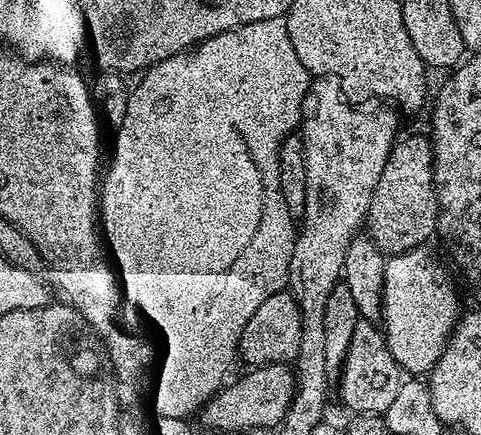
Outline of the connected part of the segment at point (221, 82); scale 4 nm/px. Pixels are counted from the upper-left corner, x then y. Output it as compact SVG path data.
M281 17L256 20L252 24L218 34L201 46L158 63L145 71L143 78L146 79L142 83L139 81L134 88L136 105L133 119L129 127L117 131L114 155L111 158L109 155L100 182L100 229L113 269L120 275L120 314L125 325L134 332L151 326L162 337L162 359L158 362L158 383L154 386L153 405L160 411L162 418L189 419L190 414L197 415L227 381L226 373L234 358L236 362L239 357L244 328L248 328L248 322L252 316L256 316L256 308L260 308L268 296L287 289L286 281L289 278L291 281L292 267L296 262L296 230L294 234L294 218L290 215L293 214L292 207L286 203L286 193L282 190L283 143L297 131L294 129L298 121L299 126L303 121L302 101L310 90L312 75L294 47L287 19Z

